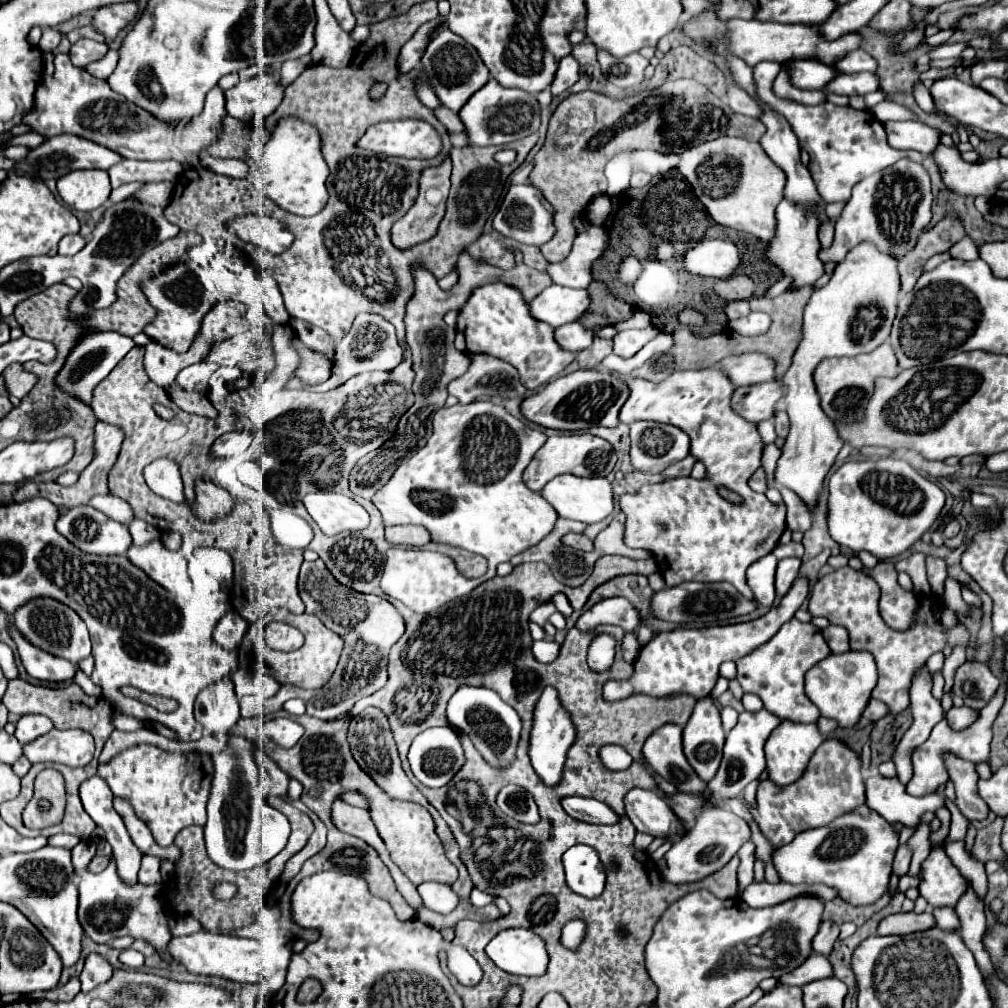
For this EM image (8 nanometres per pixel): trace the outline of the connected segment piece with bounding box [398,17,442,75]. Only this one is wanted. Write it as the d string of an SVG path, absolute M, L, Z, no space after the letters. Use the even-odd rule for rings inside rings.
M438 17L438 19L434 19L434 21L426 23L426 25L422 25L422 27L416 31L414 39L410 39L410 41L402 47L398 58L399 72L401 75L418 67L418 59L420 59L420 55L422 55L426 43L428 43L428 39L430 39L430 35L438 29L440 19L442 19L442 17Z

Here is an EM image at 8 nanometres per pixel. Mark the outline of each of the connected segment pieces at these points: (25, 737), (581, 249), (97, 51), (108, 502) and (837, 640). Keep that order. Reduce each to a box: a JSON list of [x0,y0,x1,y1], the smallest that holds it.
[[16,715,52,743],[546,225,608,289],[70,39,108,69],[88,495,134,525],[822,625,850,653]]

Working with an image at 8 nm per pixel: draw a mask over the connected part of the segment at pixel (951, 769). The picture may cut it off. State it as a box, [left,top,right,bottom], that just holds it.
[943,753,988,821]

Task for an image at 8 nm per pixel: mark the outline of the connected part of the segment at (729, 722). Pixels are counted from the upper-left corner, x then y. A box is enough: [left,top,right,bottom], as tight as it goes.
[722,707,738,733]

